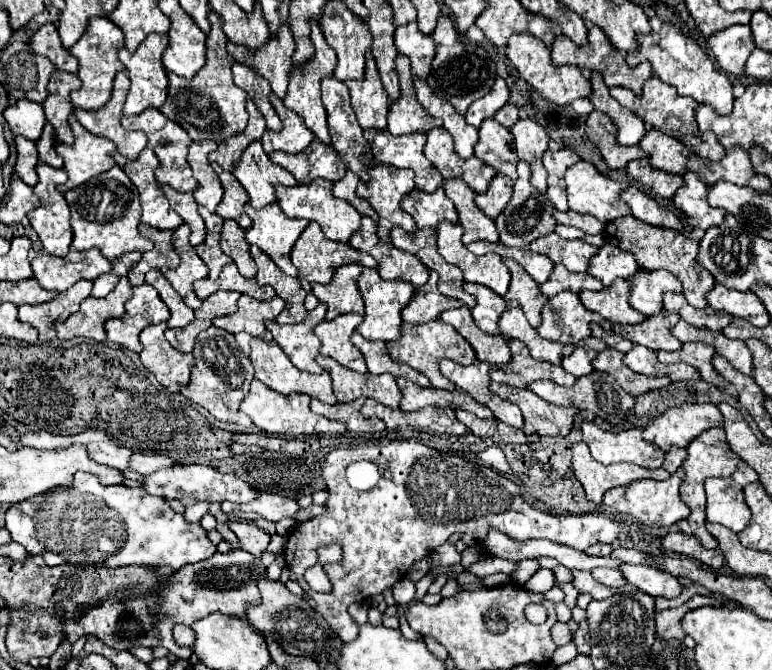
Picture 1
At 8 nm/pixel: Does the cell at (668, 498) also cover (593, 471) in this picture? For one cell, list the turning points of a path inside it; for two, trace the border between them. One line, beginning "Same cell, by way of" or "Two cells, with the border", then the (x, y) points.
Two cells, with the border (602, 506), (604, 494), (608, 490), (618, 486), (625, 486), (638, 480), (666, 481), (671, 475)

